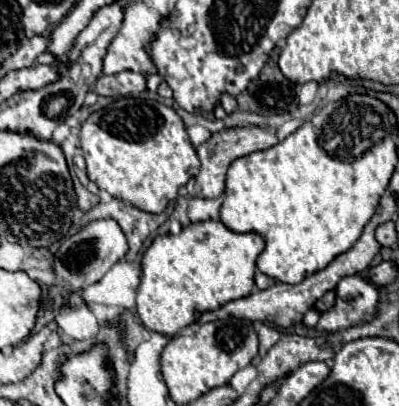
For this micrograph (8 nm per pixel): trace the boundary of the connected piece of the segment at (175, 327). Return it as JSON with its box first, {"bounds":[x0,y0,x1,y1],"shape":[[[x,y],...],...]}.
{"bounds":[137,220,265,336],"shape":[[[221,220],[189,224],[177,236],[157,236],[141,260],[141,284],[137,290],[141,324],[165,336],[177,336],[203,312],[249,296],[255,288],[255,260],[263,248],[265,240],[259,234],[233,232]]]}

